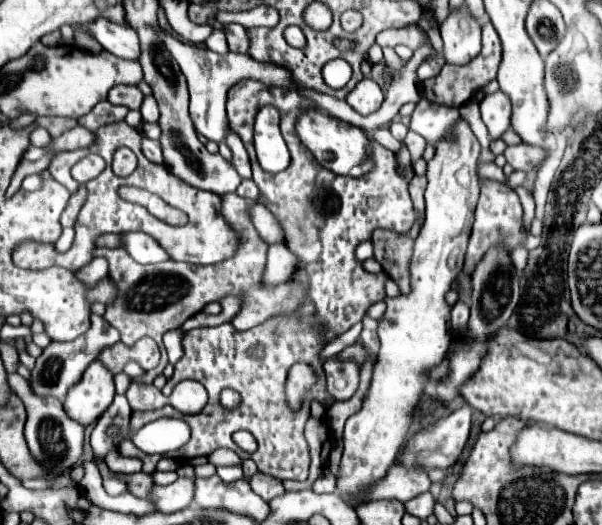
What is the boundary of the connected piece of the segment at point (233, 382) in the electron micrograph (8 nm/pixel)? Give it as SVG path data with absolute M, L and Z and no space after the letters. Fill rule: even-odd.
M244 79L230 89L230 129L242 139L252 163L252 179L260 189L264 205L278 219L284 231L284 245L298 259L298 269L292 273L290 279L298 281L306 289L308 297L300 303L298 309L274 315L262 325L248 331L236 331L232 323L224 323L218 327L192 329L184 335L184 355L174 365L174 375L164 385L164 395L170 395L172 387L176 387L180 381L194 379L200 381L208 391L206 407L196 415L182 415L170 405L158 411L132 413L132 423L148 423L160 417L178 417L188 421L192 437L184 447L170 453L172 459L194 459L200 455L210 455L218 447L228 447L236 451L242 459L252 459L258 465L260 473L272 475L280 481L304 481L308 477L310 465L310 449L304 437L304 425L310 417L310 403L318 401L326 409L334 405L334 397L326 391L326 375L322 367L324 361L320 359L320 351L326 343L334 341L354 323L362 321L366 309L372 303L386 297L386 275L368 273L356 259L356 247L362 241L370 241L372 231L378 227L391 227L398 233L405 233L416 219L408 195L408 183L398 177L394 153L378 145L374 149L374 173L368 173L360 179L336 175L318 165L318 161L296 135L296 121L306 109L318 109L318 105L298 93L298 89L268 87L256 79ZM266 103L272 103L280 109L282 137L292 155L290 165L276 175L262 171L254 153L254 117L258 109ZM298 361L306 361L314 367L318 375L318 385L306 395L302 409L298 413L292 413L286 405L284 383L288 369ZM224 387L230 387L242 395L238 409L226 411L220 405L218 397ZM238 429L246 429L256 437L258 449L254 453L238 449L238 445L232 441L232 433Z

